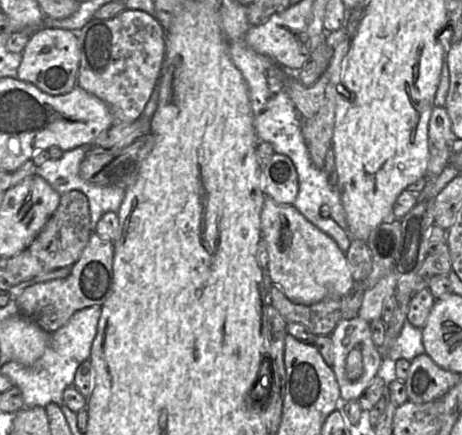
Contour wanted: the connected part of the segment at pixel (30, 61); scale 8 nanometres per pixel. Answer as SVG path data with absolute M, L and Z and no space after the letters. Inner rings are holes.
M42 26L34 31L25 46L18 76L49 95L67 94L77 86L81 51L77 32Z

